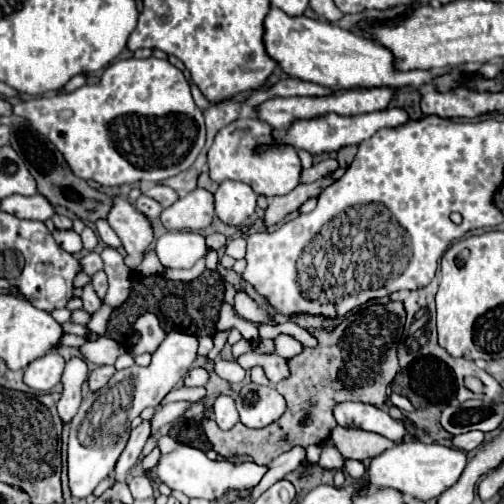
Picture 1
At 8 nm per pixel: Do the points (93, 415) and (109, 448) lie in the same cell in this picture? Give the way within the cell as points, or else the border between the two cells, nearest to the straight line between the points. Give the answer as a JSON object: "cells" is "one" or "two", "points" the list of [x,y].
{"cells":"one","points":[[97,434]]}

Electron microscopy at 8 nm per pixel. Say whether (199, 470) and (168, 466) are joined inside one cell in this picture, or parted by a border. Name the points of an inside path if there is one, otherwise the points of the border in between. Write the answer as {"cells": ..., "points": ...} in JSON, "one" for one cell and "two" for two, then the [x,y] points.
{"cells":"one","points":[[184,462]]}

